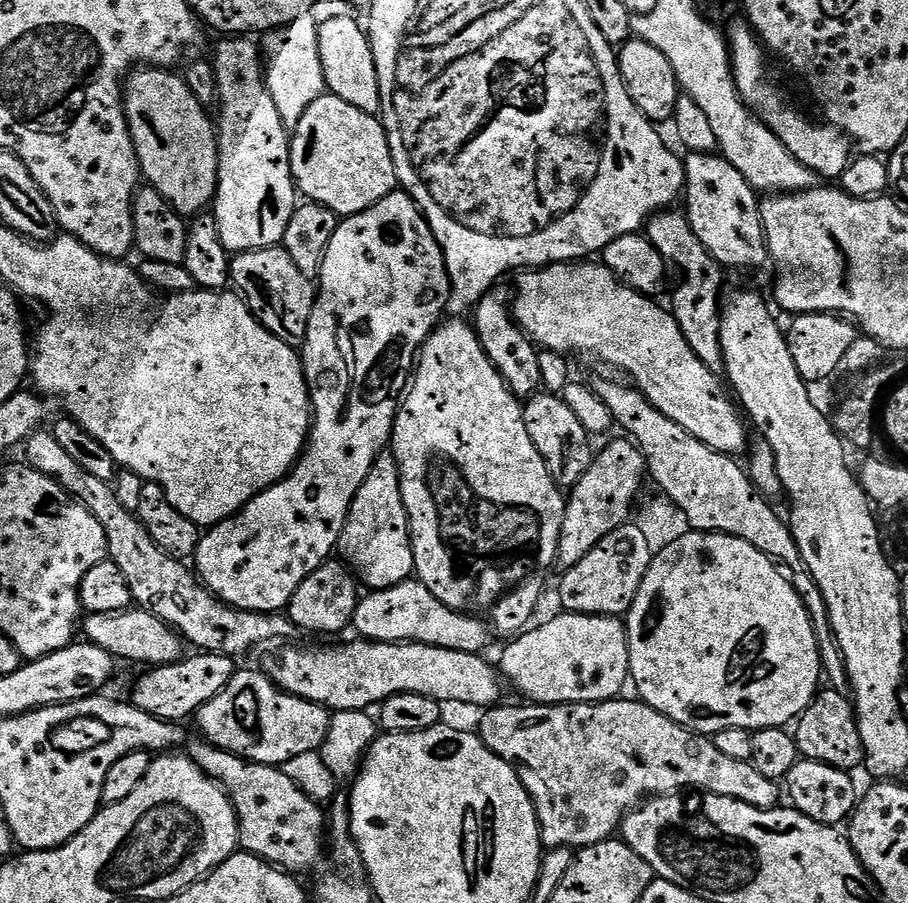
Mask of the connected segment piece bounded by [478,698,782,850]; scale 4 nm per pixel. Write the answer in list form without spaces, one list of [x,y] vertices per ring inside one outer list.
[[[639,698],[633,700],[604,700],[600,704],[534,704],[529,703],[528,708],[504,708],[505,706],[493,706],[483,713],[478,727],[478,735],[483,744],[486,745],[498,758],[502,758],[518,774],[522,786],[528,791],[528,797],[532,800],[532,805],[536,811],[536,817],[540,823],[540,842],[545,849],[549,848],[570,848],[579,850],[589,848],[591,844],[601,844],[603,840],[611,840],[621,831],[624,818],[634,808],[639,808],[649,798],[658,796],[671,796],[681,790],[699,790],[703,793],[713,792],[726,798],[734,798],[746,802],[755,808],[774,808],[781,803],[782,788],[779,783],[770,778],[758,774],[750,762],[734,762],[734,758],[726,758],[726,754],[718,751],[718,746],[712,744],[707,735],[697,734],[683,728],[678,722],[674,722],[670,717],[663,716],[658,710],[654,710],[650,705],[644,703]]]

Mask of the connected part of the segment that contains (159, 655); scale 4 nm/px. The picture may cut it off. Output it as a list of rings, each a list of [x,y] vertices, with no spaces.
[[[133,607],[127,612],[115,612],[113,616],[110,614],[85,615],[82,620],[82,636],[87,643],[102,646],[102,650],[106,650],[120,662],[133,660],[136,664],[148,664],[144,666],[159,666],[174,664],[182,656],[180,633],[166,622],[154,618],[154,614],[143,612],[138,607]]]

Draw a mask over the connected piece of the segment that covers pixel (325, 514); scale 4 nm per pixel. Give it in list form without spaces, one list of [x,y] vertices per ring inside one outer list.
[[[403,190],[391,192],[384,200],[379,200],[377,204],[370,206],[364,212],[341,219],[337,223],[334,238],[330,238],[330,246],[326,250],[324,261],[320,264],[316,304],[310,314],[306,342],[302,349],[304,377],[308,383],[308,395],[312,397],[312,426],[308,434],[306,451],[297,460],[296,467],[284,479],[257,494],[235,516],[231,516],[229,520],[223,520],[220,524],[211,525],[201,535],[200,545],[196,548],[194,557],[194,568],[204,587],[213,596],[223,600],[225,604],[231,604],[232,607],[242,610],[283,613],[287,609],[290,598],[294,598],[294,590],[298,590],[298,586],[302,586],[304,579],[314,570],[318,570],[318,566],[322,566],[325,560],[337,551],[350,506],[354,502],[358,490],[362,490],[362,482],[366,482],[366,474],[370,474],[370,466],[374,466],[374,462],[389,447],[396,413],[400,410],[402,397],[410,383],[410,373],[418,359],[420,347],[423,346],[432,333],[432,329],[437,327],[438,321],[441,319],[441,317],[439,318],[440,311],[443,313],[447,309],[449,287],[444,252],[438,246],[438,242],[430,230],[428,219],[424,217],[420,207],[415,204],[407,192]]]

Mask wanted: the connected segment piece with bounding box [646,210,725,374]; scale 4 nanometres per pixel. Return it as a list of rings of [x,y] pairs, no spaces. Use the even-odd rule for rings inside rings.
[[[665,210],[657,212],[646,224],[648,240],[662,254],[665,264],[676,272],[676,285],[672,288],[672,304],[670,311],[690,350],[708,369],[714,373],[724,372],[724,355],[720,341],[720,313],[722,311],[722,296],[720,300],[720,283],[725,273],[714,266],[711,254],[698,242],[698,234],[690,226],[687,215],[683,211]]]

